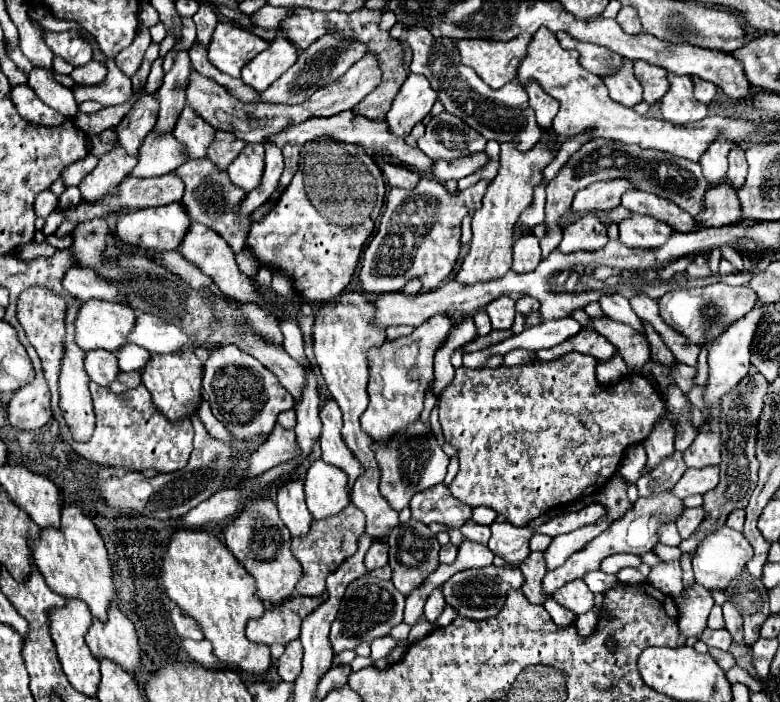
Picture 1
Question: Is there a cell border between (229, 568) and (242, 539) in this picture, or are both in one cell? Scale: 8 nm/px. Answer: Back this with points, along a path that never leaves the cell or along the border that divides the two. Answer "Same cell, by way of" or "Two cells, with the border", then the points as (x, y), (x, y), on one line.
Two cells, with the border (221, 537), (228, 550), (236, 557), (236, 560), (244, 566), (248, 574), (253, 576), (256, 587), (255, 595), (266, 606)

